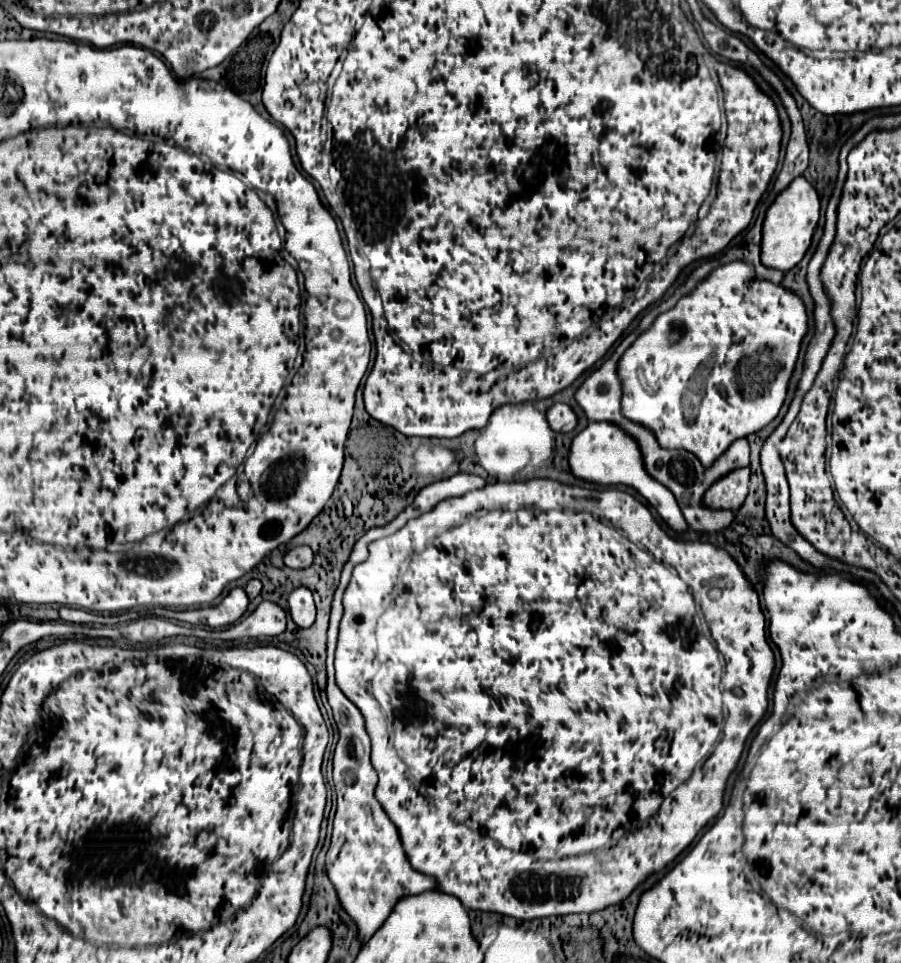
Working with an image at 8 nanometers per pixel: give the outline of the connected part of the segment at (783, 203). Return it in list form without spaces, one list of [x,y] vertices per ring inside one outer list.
[[[796,177],[796,181],[792,181],[792,185],[788,185],[788,189],[784,189],[784,193],[780,193],[766,211],[762,225],[760,261],[766,267],[778,271],[788,271],[794,265],[798,265],[806,249],[810,247],[812,233],[818,225],[818,213],[820,213],[820,199],[816,189],[804,177]]]

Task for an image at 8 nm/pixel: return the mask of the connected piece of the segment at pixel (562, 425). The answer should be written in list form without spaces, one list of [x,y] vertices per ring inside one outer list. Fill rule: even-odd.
[[[554,403],[548,413],[548,423],[556,433],[570,433],[578,425],[578,415],[566,403]]]

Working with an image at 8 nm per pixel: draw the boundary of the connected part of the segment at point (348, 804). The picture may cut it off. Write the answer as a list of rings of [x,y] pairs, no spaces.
[[[342,591],[334,595],[332,613],[330,613],[330,629],[328,629],[328,703],[334,711],[334,719],[340,731],[340,739],[334,751],[334,787],[336,791],[336,809],[332,843],[326,855],[326,869],[332,885],[338,891],[340,905],[344,911],[356,921],[358,933],[362,941],[388,919],[396,901],[404,895],[418,895],[422,891],[434,889],[430,877],[414,871],[404,857],[404,849],[398,837],[396,827],[380,809],[380,803],[374,797],[374,787],[378,783],[378,775],[370,765],[370,737],[364,725],[364,715],[336,685],[334,677],[334,649],[338,637],[338,621],[342,615]]]

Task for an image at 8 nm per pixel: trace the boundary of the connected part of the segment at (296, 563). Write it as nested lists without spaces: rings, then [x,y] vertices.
[[[296,547],[284,555],[284,563],[290,569],[306,569],[312,563],[312,549],[310,547]]]

